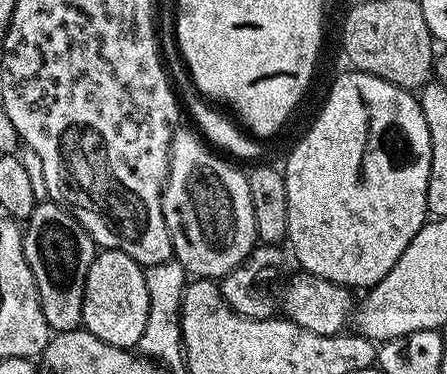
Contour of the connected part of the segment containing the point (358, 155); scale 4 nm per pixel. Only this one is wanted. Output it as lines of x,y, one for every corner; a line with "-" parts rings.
347,71
332,85
328,93
328,102
320,113
320,118
312,125
312,130
297,143
288,157
288,162
282,165
288,200
288,233
287,244
292,244
296,257
300,260
299,268
305,273
326,279
335,285
345,286
353,291
367,290
382,280
398,263
402,251
418,235
418,231
426,223
429,216
426,203
426,187
430,179
430,131
426,127
426,119
420,110
420,102
407,89
400,89
394,83
386,83
386,79
378,79
369,73

